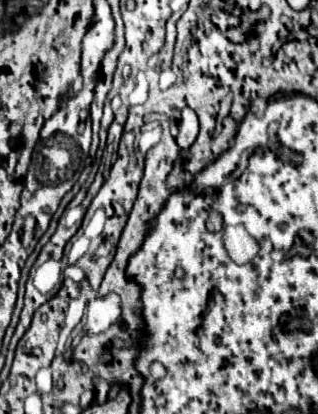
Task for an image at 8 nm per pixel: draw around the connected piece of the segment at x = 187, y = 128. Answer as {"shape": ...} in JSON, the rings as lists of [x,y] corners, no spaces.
{"shape":[[[185,107],[181,111],[181,121],[179,121],[179,133],[177,133],[177,145],[181,149],[189,149],[189,145],[195,141],[199,133],[199,123],[197,123],[197,115],[193,109]]]}

